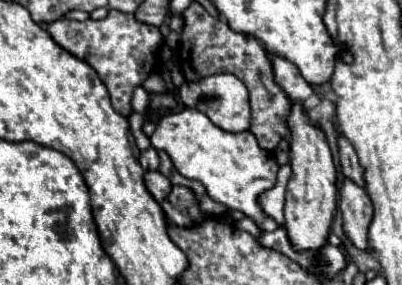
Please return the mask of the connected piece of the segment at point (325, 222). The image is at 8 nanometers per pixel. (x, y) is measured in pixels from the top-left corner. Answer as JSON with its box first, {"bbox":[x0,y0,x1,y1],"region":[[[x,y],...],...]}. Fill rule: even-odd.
{"bbox":[283,104,337,252],"region":[[[301,104],[291,106],[291,114],[287,118],[287,126],[291,130],[291,168],[293,176],[287,184],[287,200],[285,200],[285,222],[283,228],[295,252],[319,250],[327,244],[327,236],[333,222],[333,212],[337,208],[337,186],[335,186],[335,164],[331,158],[331,150],[327,146],[325,134],[321,128],[311,124]]]}

